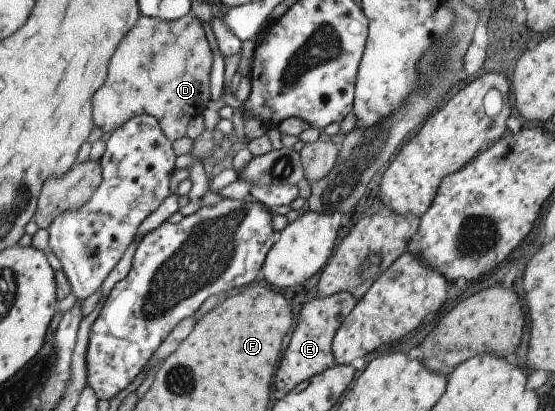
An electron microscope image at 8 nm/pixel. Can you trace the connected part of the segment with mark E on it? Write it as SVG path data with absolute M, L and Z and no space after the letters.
M341 291L328 297L316 297L316 300L311 300L301 307L295 328L289 338L289 344L277 364L277 372L273 378L273 388L279 394L287 394L300 382L309 380L313 375L335 364L330 344L341 321L351 312L355 303L354 298L348 292Z

